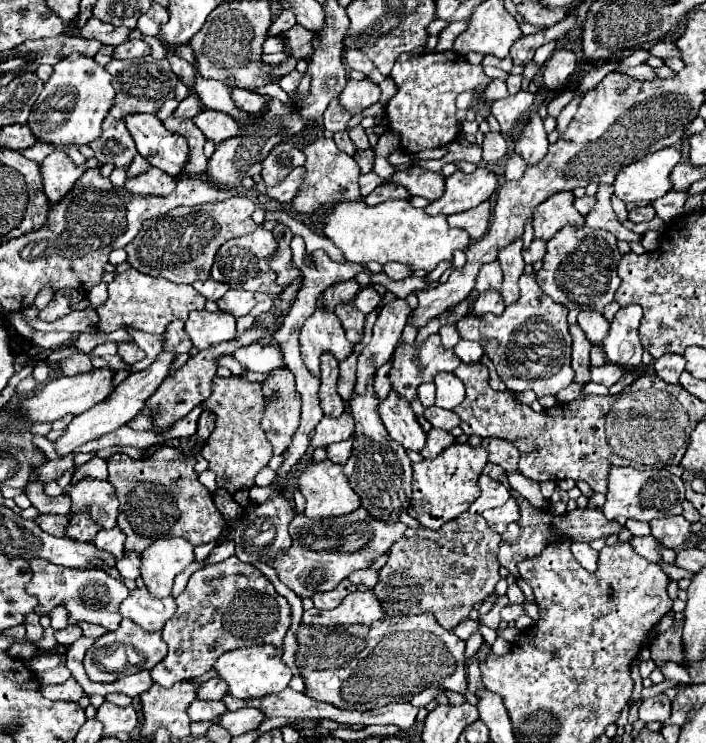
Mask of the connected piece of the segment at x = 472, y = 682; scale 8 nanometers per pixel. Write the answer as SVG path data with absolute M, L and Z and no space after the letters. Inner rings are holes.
M474 655L470 659L470 665L468 665L468 687L470 687L470 692L478 691L478 687L482 687L482 677L480 677L480 669L478 669L478 655Z

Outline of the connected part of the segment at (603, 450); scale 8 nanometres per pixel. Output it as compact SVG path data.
M460 363L454 375L466 385L464 401L452 409L460 417L460 429L466 435L480 435L482 439L500 437L514 443L520 451L518 470L532 481L560 481L570 477L586 481L596 493L606 493L608 471L618 467L618 463L608 463L606 441L606 411L614 403L612 395L578 395L570 403L536 413L528 405L516 403L512 391L494 391L488 385L488 369L482 363Z

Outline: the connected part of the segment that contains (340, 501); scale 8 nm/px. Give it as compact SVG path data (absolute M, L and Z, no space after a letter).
M324 459L320 463L308 461L306 469L298 475L298 489L302 491L306 499L304 513L310 517L334 517L334 515L346 515L360 507L358 495L352 491L346 475L342 473L342 465L332 463L330 459Z

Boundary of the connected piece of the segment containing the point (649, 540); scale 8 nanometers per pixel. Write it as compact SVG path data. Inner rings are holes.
M652 535L632 537L630 545L632 545L632 549L634 549L640 557L644 557L644 559L648 559L648 561L652 561L652 563L660 563L660 561L662 561L662 557L660 557L662 543L656 543Z

